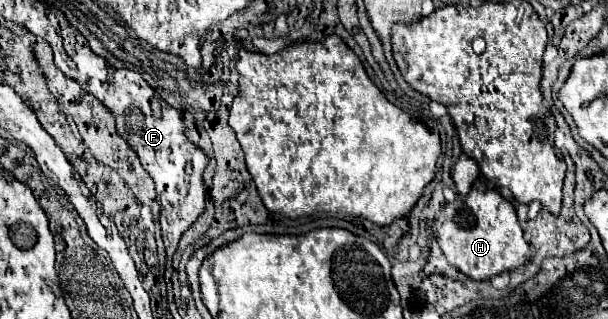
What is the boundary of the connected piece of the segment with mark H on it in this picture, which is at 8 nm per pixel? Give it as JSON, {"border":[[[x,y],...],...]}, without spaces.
{"border":[[[475,182],[467,196],[457,196],[455,202],[445,204],[439,214],[433,234],[447,262],[469,278],[489,280],[501,272],[515,272],[515,268],[529,262],[529,244],[523,238],[513,204],[485,184]]]}

